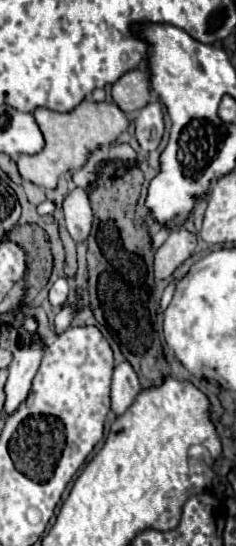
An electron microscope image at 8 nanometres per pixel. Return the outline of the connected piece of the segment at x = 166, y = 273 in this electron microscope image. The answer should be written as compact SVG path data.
M185 228L171 232L155 254L155 278L171 278L175 268L185 262L195 250L197 236Z

